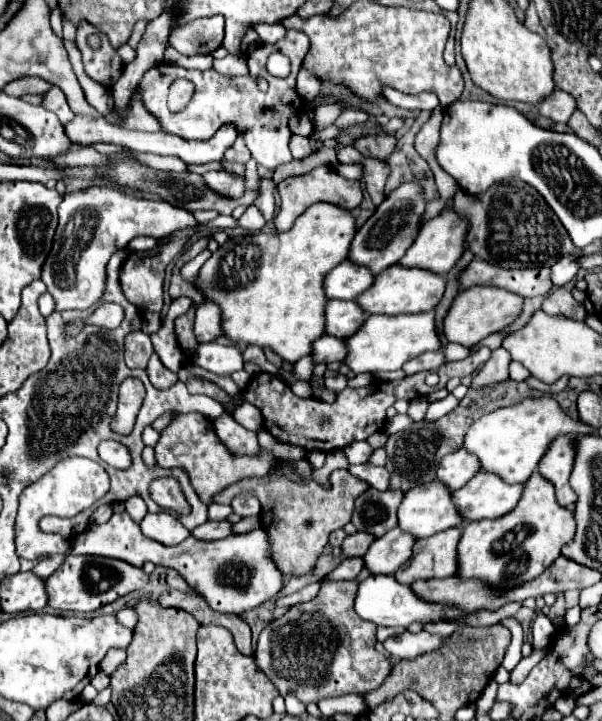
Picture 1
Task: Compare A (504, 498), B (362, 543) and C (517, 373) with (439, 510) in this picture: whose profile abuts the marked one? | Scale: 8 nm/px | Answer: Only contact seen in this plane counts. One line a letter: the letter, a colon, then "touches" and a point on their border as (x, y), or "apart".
A: touches (457, 508)
B: apart
C: apart

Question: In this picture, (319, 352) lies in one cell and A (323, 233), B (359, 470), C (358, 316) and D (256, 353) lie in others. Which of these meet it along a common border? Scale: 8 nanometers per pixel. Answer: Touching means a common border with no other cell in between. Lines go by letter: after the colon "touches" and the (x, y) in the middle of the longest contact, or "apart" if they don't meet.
A: touches (314, 342)
B: apart
C: touches (335, 337)
D: apart

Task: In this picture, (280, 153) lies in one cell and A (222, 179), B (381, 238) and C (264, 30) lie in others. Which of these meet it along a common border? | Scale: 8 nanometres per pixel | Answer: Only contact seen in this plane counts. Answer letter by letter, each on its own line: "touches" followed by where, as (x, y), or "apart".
A: apart
B: apart
C: touches (274, 42)

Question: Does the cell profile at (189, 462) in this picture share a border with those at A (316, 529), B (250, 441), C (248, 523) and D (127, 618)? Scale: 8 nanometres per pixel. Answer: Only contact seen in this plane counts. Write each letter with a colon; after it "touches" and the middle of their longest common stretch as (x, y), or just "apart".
A: touches (247, 477)
B: touches (227, 447)
C: apart
D: apart

